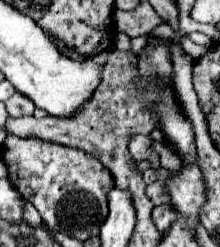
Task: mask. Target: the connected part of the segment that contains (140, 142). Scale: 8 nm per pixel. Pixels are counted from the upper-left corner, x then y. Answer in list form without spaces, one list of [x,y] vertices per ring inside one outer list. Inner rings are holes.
[[[137,135],[129,143],[129,151],[131,151],[133,159],[137,159],[137,161],[149,159],[149,161],[155,163],[155,161],[159,161],[159,155],[151,149],[151,145],[153,145],[153,139],[149,135]]]

